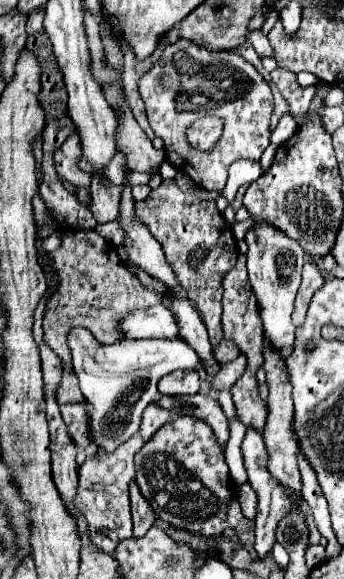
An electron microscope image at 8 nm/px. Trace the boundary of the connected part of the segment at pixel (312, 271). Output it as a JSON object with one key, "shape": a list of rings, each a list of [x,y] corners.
{"shape":[[[304,264],[302,270],[302,284],[298,288],[298,296],[296,296],[296,312],[294,312],[294,326],[302,326],[304,324],[304,316],[306,316],[306,308],[310,304],[312,292],[316,292],[320,286],[324,284],[320,272],[312,266],[312,264]]]}

